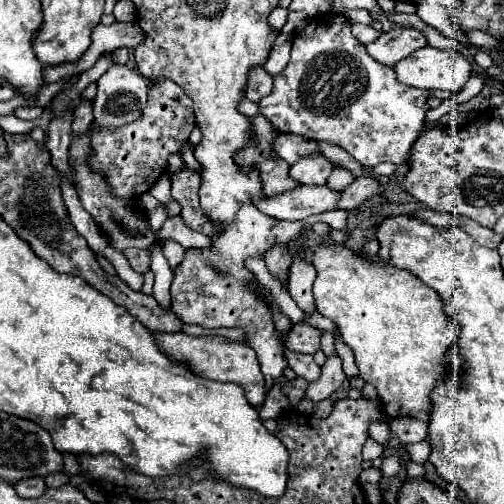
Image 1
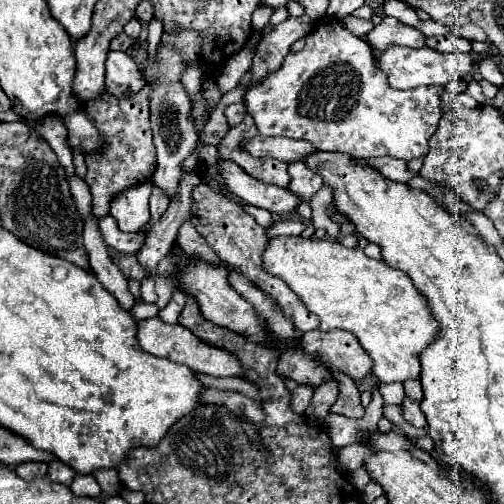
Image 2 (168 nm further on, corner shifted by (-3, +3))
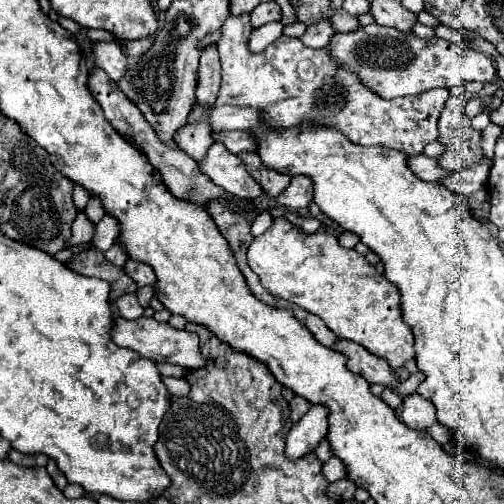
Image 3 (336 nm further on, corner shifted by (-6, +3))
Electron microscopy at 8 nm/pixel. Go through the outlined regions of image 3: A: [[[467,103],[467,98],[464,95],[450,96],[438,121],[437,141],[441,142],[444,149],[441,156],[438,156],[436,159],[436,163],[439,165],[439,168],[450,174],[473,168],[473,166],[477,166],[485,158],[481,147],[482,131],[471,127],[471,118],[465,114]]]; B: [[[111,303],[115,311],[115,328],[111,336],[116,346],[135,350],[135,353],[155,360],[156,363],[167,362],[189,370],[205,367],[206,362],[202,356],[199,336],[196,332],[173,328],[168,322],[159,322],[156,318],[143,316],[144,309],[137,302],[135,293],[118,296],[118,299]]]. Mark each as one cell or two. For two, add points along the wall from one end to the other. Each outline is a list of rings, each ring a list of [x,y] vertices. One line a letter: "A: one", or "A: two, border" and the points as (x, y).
A: one
B: two, border (115, 316), (127, 319), (142, 316)

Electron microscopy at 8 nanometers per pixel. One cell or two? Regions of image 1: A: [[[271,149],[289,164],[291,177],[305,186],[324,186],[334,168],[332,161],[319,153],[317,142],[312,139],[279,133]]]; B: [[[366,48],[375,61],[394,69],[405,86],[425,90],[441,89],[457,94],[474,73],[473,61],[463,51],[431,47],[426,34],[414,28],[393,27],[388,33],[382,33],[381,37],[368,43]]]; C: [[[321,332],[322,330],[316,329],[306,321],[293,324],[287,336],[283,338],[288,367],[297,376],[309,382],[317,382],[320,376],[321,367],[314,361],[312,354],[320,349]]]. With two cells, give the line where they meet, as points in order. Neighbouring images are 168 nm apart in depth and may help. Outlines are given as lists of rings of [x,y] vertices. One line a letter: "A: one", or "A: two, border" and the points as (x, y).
A: two, border (318, 153), (311, 153), (300, 157), (290, 166)
B: two, border (427, 43), (425, 46), (420, 46), (407, 56), (401, 58), (392, 68)
C: two, border (285, 348), (298, 352), (311, 355)

